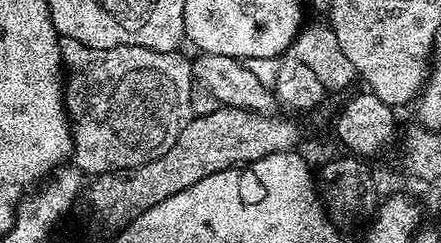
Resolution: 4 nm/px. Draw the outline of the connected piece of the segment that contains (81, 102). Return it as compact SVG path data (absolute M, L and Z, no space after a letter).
M63 39L59 48L65 68L63 106L67 108L67 122L71 124L70 158L84 176L133 169L161 157L161 153L177 141L177 133L192 119L191 59L183 53L161 53L144 47L93 49L72 39Z

